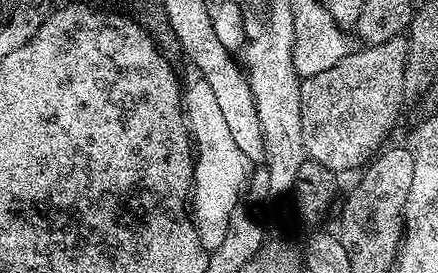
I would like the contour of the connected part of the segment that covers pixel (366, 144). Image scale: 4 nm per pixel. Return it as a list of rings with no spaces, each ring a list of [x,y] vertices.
[[[405,37],[358,49],[325,72],[301,79],[300,121],[307,159],[335,172],[365,167],[371,155],[387,141],[398,109],[404,105]]]

